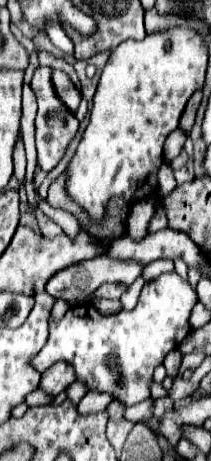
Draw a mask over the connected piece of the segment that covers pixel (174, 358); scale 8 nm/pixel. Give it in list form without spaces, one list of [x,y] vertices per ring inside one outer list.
[[[178,348],[167,354],[165,360],[163,361],[163,365],[169,377],[175,378],[177,376],[180,363],[181,363],[181,352]]]

